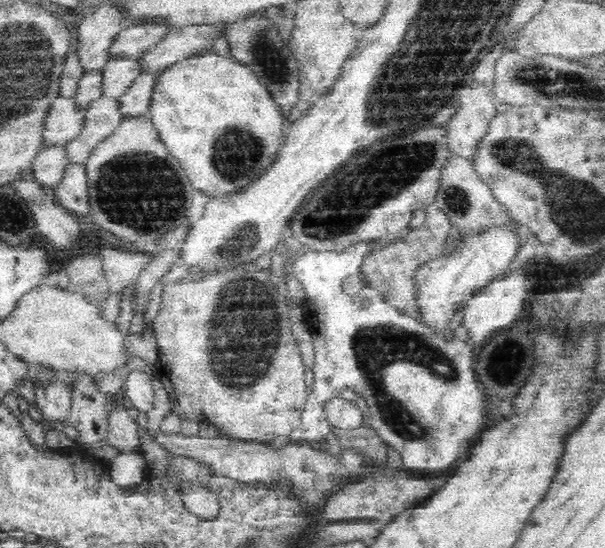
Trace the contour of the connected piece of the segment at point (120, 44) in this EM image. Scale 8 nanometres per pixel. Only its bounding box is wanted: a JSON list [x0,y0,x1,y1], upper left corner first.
[108,21,168,61]

